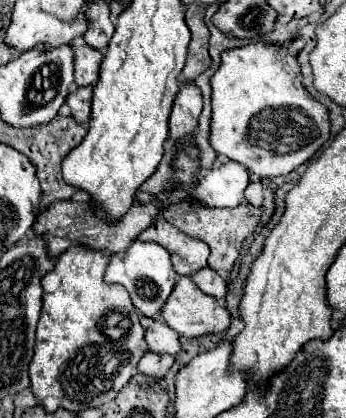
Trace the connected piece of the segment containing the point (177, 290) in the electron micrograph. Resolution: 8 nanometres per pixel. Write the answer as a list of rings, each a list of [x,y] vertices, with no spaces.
[[[179,276],[167,304],[161,310],[161,318],[167,326],[177,330],[181,336],[191,336],[191,338],[201,338],[209,334],[221,334],[229,328],[231,324],[231,312],[225,304],[221,304],[217,298],[211,298],[199,290],[199,286],[191,278]]]

